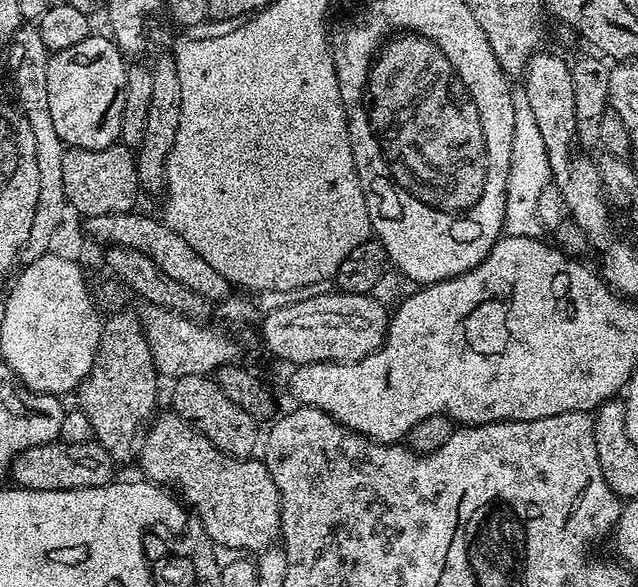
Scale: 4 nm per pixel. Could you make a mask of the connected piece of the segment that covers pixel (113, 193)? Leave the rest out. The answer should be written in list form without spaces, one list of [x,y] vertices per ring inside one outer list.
[[[117,142],[106,146],[102,150],[86,150],[85,148],[69,148],[65,147],[64,153],[62,154],[62,186],[64,187],[64,199],[76,212],[81,212],[81,217],[87,218],[89,216],[97,216],[98,214],[122,214],[123,212],[133,211],[137,207],[136,196],[141,195],[140,190],[140,175],[136,169],[136,156],[134,155],[133,149],[129,145],[123,142]]]

